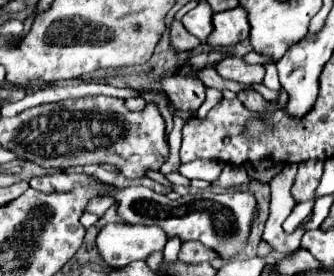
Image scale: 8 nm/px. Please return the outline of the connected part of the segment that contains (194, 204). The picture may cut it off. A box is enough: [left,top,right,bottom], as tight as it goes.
[108,188,256,260]

